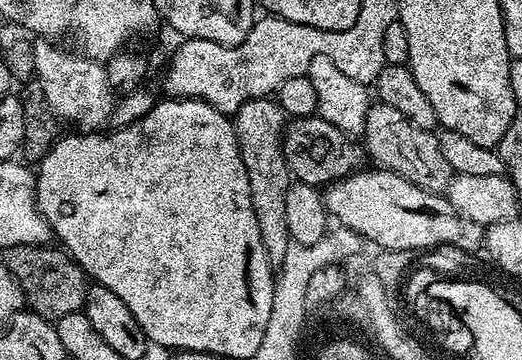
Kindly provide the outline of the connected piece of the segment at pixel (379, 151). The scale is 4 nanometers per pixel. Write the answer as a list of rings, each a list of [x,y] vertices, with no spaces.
[[[375,101],[366,117],[361,137],[366,138],[365,153],[369,157],[371,154],[378,161],[375,163],[381,169],[391,170],[393,174],[404,176],[404,180],[425,190],[445,191],[452,172],[448,168],[448,160],[444,160],[444,155],[440,152],[437,133],[412,124],[407,118],[400,116],[396,108],[388,108],[388,104]]]

